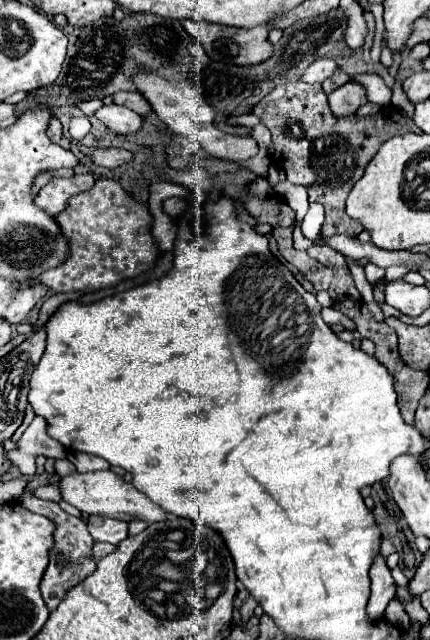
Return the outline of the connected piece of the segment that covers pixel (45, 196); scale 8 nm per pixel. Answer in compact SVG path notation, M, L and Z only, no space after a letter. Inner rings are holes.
M75 174L73 178L55 178L37 194L37 206L41 206L51 216L61 214L67 208L67 200L93 188L95 178L91 174Z

